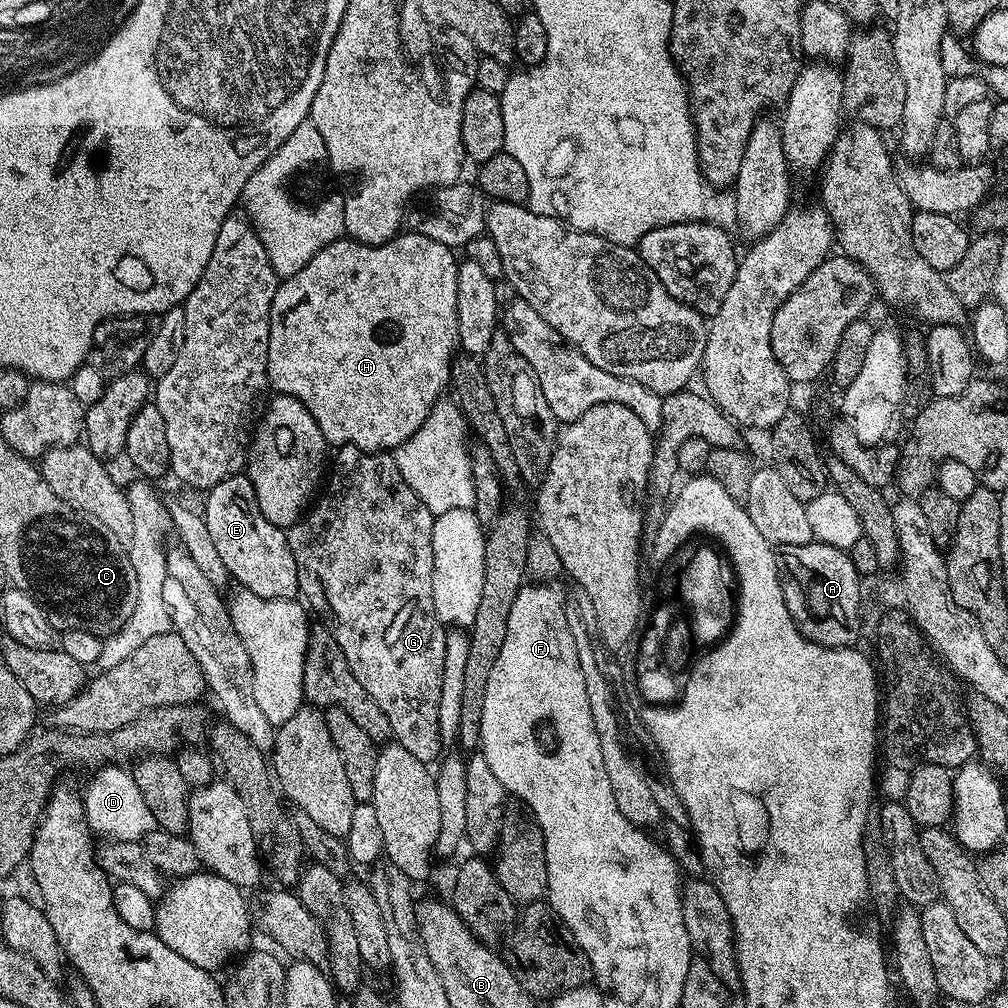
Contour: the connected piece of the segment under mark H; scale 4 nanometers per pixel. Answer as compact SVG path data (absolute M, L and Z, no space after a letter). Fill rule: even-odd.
M409 230L403 234L397 234L393 240L388 240L385 244L359 244L357 240L351 238L341 238L336 240L330 246L326 246L322 250L318 250L318 254L314 254L314 258L310 258L310 262L306 262L306 266L302 266L302 270L298 270L298 274L293 276L285 276L276 285L276 293L274 294L274 302L270 306L270 342L268 343L268 383L273 393L282 396L295 396L298 402L302 402L306 406L306 410L310 410L310 414L314 418L314 422L318 422L318 430L322 430L325 440L329 445L339 446L341 444L353 444L358 446L364 452L383 452L385 450L395 450L399 444L406 442L406 438L410 438L420 427L422 422L426 422L426 418L430 414L432 407L439 402L445 395L445 390L449 387L451 378L451 364L454 356L457 355L460 335L458 334L458 256L451 248L447 248L442 242L434 242L434 238L426 238L422 233Z

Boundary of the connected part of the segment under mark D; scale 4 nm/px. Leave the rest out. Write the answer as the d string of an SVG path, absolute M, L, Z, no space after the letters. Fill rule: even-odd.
M119 763L103 765L91 773L92 781L88 789L83 789L84 817L88 819L88 827L97 837L113 840L143 841L151 832L157 831L154 814L150 814L150 806L146 806L146 798L142 798L142 790L138 782L134 782L131 771Z

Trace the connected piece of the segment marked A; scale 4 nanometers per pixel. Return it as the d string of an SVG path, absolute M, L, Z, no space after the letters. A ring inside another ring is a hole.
M813 542L806 544L806 550L794 550L792 556L788 562L782 560L780 584L784 587L786 610L790 610L798 630L808 640L827 648L853 647L860 636L862 577L854 570L847 551Z

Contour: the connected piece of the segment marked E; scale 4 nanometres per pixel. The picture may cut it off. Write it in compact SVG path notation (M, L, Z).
M248 475L226 478L207 489L205 496L208 497L204 500L202 515L229 577L237 580L240 588L258 594L258 598L293 599L300 587L298 566L294 566L294 554L290 554L287 531L274 526L262 514Z

